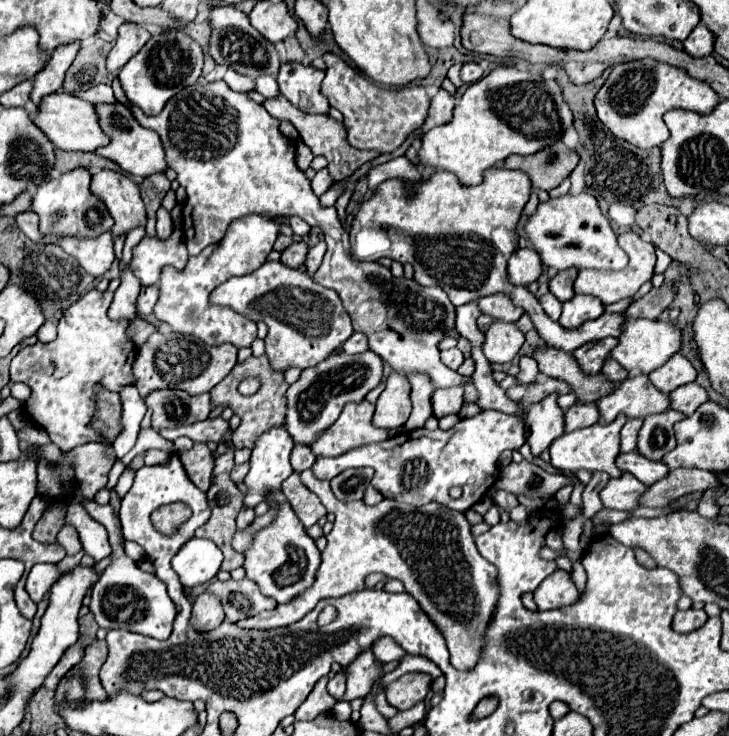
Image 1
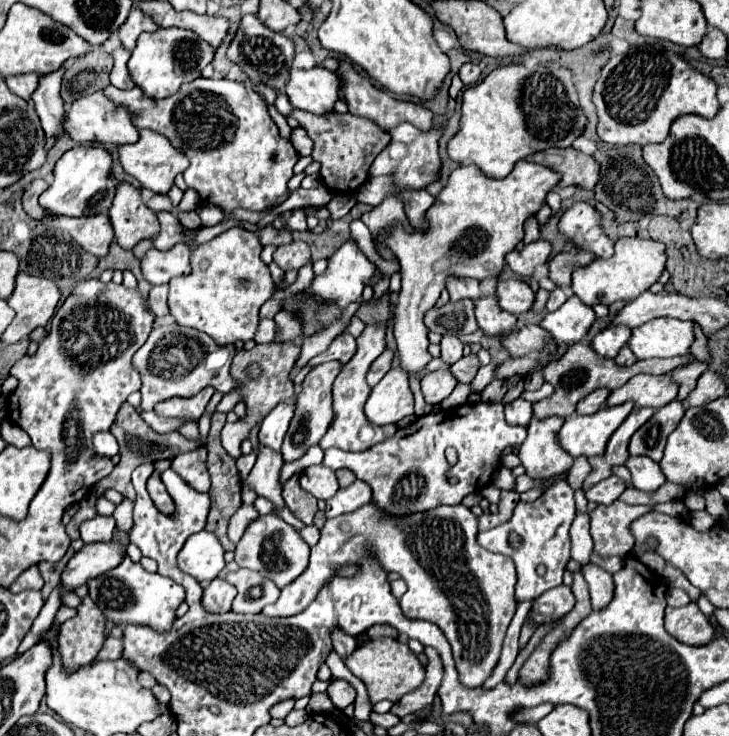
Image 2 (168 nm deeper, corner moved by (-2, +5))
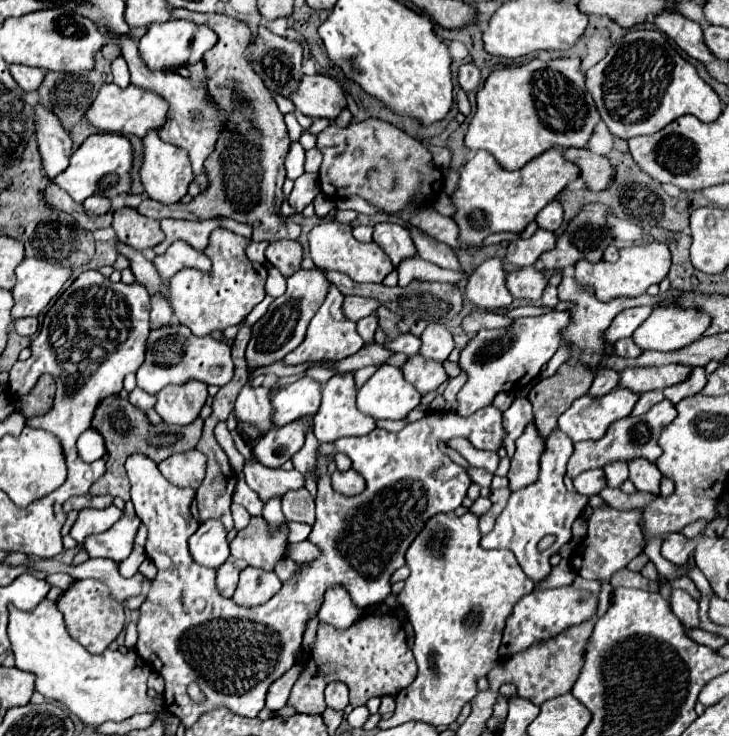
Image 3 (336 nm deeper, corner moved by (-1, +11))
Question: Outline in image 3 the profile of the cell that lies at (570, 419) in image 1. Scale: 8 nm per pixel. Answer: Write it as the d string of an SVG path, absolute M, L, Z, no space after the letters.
M601 369L601 371L597 371L595 381L593 381L593 385L591 385L591 389L589 389L587 395L591 395L591 397L603 397L603 395L611 393L617 387L617 383L619 383L619 373L617 371L613 371L613 369Z

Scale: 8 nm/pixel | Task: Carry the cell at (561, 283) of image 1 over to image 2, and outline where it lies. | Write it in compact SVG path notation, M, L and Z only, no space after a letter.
M570 247L562 253L558 253L556 257L550 259L548 269L550 269L550 279L558 285L558 287L570 287L570 277L574 273L574 269L578 267L586 267L594 261L594 253L578 249L578 247Z

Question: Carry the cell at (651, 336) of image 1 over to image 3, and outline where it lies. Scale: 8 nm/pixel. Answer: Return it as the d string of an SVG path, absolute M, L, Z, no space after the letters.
M653 309L649 319L645 319L633 333L633 341L645 351L675 351L693 341L697 341L711 319L693 309Z

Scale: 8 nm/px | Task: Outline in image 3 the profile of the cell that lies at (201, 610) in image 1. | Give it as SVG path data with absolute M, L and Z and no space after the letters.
M225 561L217 569L217 591L223 597L233 597L235 587L237 587L237 579L239 579L239 569L235 569L231 561Z

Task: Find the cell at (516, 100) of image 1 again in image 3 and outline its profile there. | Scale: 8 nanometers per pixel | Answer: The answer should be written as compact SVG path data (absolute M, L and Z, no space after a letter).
M577 57L551 61L533 59L519 67L501 67L491 71L483 89L477 91L477 111L469 121L465 147L469 147L471 151L489 151L497 159L497 163L507 171L521 169L527 161L551 147L585 147L595 123L599 121L599 113L589 91L585 89L585 77L579 73L579 65L581 59Z

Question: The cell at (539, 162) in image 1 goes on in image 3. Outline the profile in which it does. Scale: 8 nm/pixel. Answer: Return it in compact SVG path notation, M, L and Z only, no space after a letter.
M563 149L563 157L573 161L581 169L581 179L591 191L601 191L613 177L613 165L607 157L597 155L589 149Z

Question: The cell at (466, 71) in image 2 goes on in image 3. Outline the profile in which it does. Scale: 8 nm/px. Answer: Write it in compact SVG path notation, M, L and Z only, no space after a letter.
M465 63L465 65L459 67L459 77L457 79L459 79L459 85L461 85L463 91L473 91L479 85L481 73L473 63Z

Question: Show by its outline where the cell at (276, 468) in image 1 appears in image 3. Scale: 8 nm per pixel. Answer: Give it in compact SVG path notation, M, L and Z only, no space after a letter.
M301 377L295 383L283 387L273 399L271 421L281 427L303 415L315 415L321 403L321 385L311 377Z

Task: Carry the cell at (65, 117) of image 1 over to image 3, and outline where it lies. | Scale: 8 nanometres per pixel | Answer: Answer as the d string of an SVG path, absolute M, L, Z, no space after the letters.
M111 83L111 85L103 85L99 89L93 105L85 111L83 123L91 125L99 131L107 131L107 133L145 137L145 133L149 129L159 129L165 123L165 115L167 115L167 103L159 95L143 91L135 85L121 89L115 83Z

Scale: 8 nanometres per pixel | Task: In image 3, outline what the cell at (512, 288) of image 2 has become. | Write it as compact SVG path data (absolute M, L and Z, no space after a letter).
M523 267L507 273L507 289L515 299L539 301L545 287L547 287L547 279L535 267Z

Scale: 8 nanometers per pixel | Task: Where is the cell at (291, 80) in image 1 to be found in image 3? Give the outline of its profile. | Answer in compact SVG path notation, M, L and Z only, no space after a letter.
M303 75L297 93L289 97L297 111L313 119L327 117L335 119L347 105L341 85L329 75Z

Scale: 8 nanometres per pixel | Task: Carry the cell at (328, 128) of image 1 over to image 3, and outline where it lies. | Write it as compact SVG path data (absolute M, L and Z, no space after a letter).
M381 119L351 121L347 127L331 125L317 135L317 149L323 155L319 185L329 197L359 195L369 205L397 213L411 197L429 201L441 187L441 171L437 171L431 153L417 139Z

